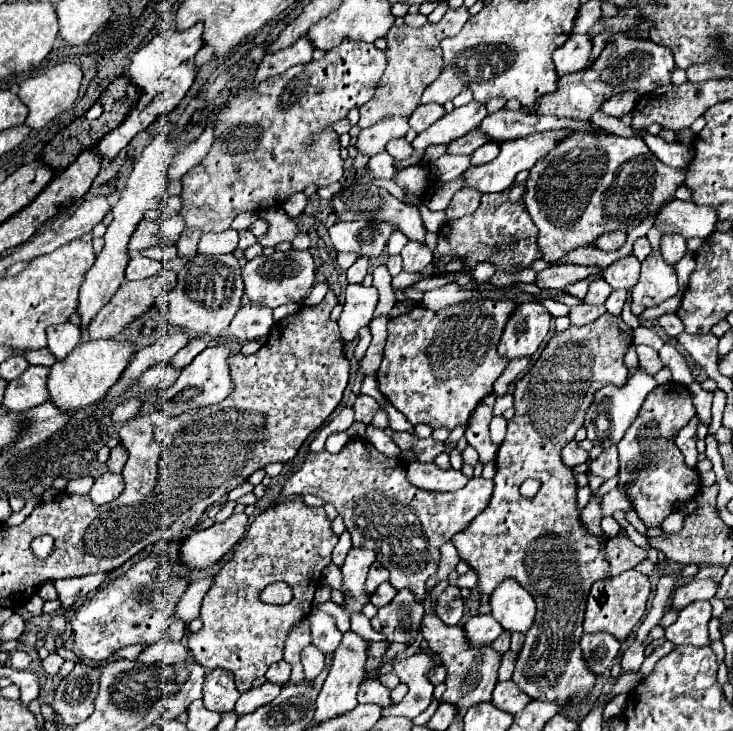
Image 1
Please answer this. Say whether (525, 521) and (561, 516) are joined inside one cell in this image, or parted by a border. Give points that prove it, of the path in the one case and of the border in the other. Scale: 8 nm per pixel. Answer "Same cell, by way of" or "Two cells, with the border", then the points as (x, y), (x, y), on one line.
Same cell, by way of (543, 519)

